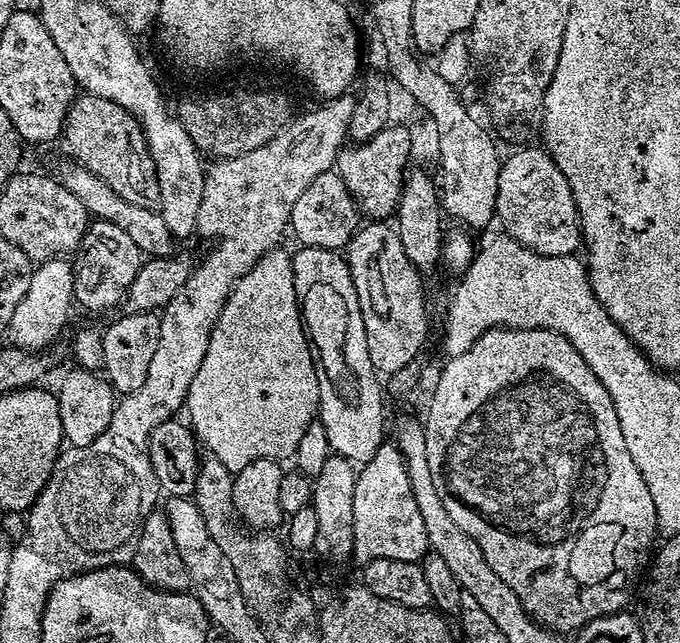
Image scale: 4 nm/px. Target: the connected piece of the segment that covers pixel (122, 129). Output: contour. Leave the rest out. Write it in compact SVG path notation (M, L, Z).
M87 94L77 95L68 111L68 121L64 124L63 143L68 143L72 151L71 159L84 165L86 170L93 172L114 194L126 198L143 208L150 208L160 203L158 194L158 178L154 170L154 158L140 156L140 164L132 168L132 152L144 152L148 143L144 140L144 132L140 123L122 106L110 102L106 98L98 98Z

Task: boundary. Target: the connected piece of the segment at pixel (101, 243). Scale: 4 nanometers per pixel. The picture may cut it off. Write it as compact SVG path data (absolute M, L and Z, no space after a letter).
M96 220L89 227L87 239L79 253L80 261L75 261L74 264L75 303L79 307L81 304L88 312L104 312L107 308L118 307L119 304L121 307L140 269L142 253L124 231L105 220Z

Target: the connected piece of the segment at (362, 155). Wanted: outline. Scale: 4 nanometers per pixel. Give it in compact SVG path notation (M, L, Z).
M395 124L382 129L365 144L341 148L334 165L334 171L342 178L346 190L350 190L356 199L357 209L376 222L387 221L387 216L389 219L399 209L406 173L410 168L408 159L412 156L412 136L402 125Z

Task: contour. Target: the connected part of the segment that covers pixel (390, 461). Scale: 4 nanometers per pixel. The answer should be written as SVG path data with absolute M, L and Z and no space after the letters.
M395 443L381 444L372 461L357 471L354 518L354 556L357 561L360 559L361 565L369 564L371 560L397 560L415 564L428 555L430 549L426 526L422 526L422 514L418 514L418 504L414 502L414 492L410 490L404 459Z

